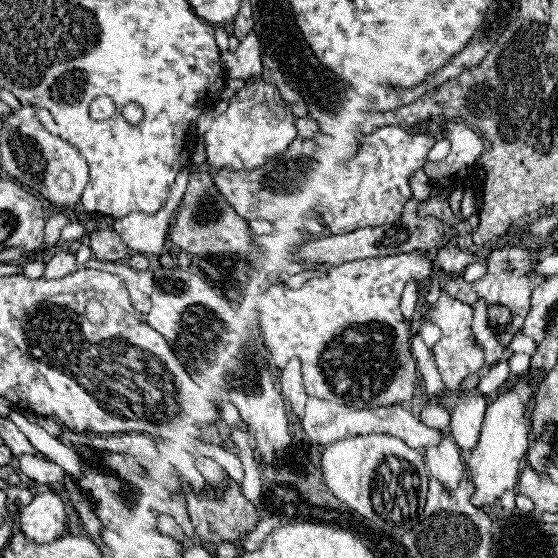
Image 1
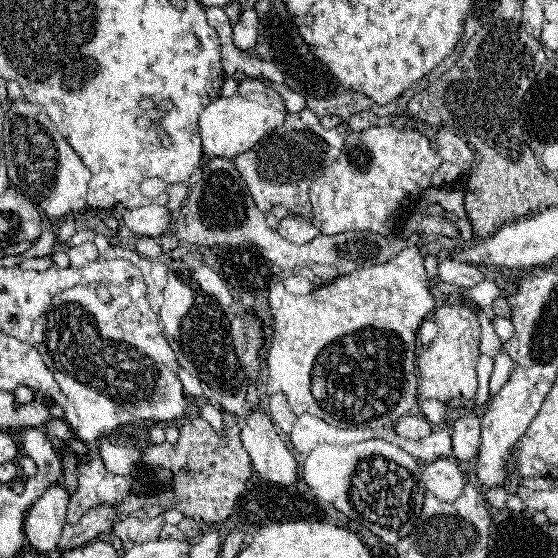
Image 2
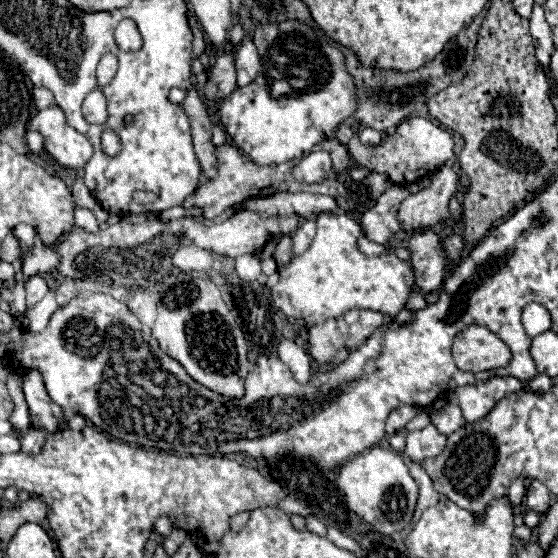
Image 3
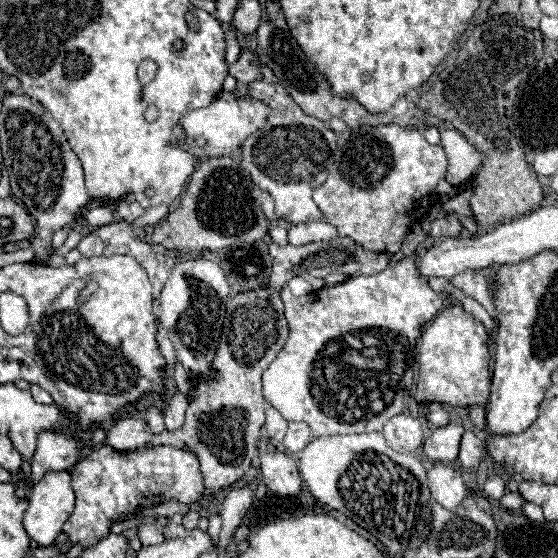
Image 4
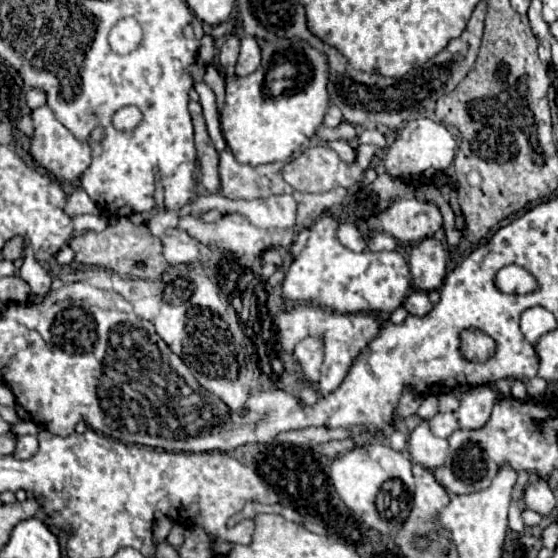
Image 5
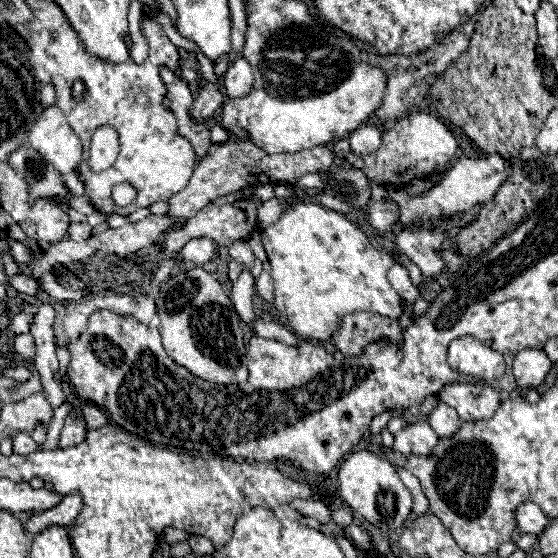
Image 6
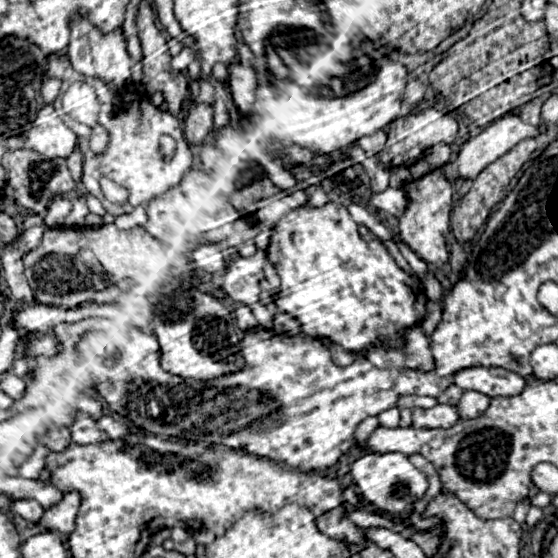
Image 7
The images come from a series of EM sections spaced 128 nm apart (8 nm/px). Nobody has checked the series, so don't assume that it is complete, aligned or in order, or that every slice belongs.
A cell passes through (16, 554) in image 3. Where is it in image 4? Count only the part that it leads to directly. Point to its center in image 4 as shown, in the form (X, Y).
(52, 500)

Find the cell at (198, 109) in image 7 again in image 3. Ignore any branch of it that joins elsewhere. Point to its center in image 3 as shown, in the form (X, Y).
(222, 78)

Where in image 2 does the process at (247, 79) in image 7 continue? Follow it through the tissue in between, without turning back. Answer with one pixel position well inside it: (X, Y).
(245, 33)

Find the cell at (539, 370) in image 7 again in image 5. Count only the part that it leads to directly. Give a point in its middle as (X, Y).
(556, 352)

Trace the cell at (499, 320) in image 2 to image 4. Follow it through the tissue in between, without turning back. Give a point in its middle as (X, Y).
(473, 284)

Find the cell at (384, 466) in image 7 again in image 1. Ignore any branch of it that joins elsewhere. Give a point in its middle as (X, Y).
(346, 469)

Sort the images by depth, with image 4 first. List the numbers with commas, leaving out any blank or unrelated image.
4, 2, 1, 5, 3, 6, 7

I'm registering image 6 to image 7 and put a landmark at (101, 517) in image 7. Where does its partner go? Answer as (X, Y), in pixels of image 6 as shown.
(109, 520)

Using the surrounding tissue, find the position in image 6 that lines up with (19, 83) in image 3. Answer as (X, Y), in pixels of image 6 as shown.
(19, 87)

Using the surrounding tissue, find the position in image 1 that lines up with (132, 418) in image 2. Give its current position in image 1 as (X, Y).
(125, 418)

